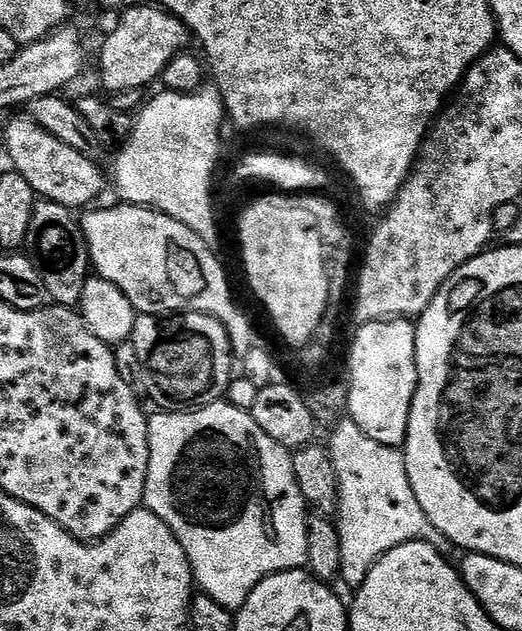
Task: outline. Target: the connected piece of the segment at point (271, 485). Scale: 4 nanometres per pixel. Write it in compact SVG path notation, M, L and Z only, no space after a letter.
M229 401L212 402L210 406L202 406L196 410L174 410L172 412L154 413L149 420L149 471L145 485L144 509L151 511L183 544L183 552L187 552L189 567L193 569L194 583L199 587L200 593L211 596L215 604L227 608L230 612L240 610L241 605L251 596L253 589L265 578L278 574L284 570L300 570L307 560L307 524L309 514L303 492L299 488L299 480L295 480L292 453L286 447L280 446L253 418L247 410L235 408Z

